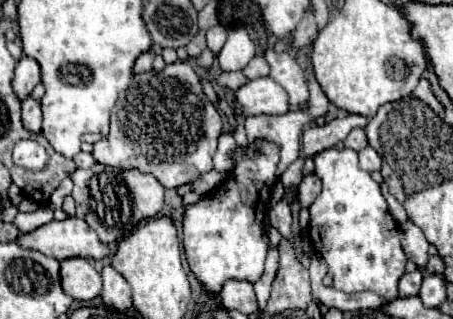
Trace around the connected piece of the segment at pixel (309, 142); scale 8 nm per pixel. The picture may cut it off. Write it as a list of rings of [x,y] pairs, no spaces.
[[[347,114],[341,118],[335,118],[323,126],[311,126],[303,132],[303,156],[315,156],[321,150],[333,148],[339,142],[347,138],[347,134],[357,128],[365,126],[369,120],[365,116]]]

